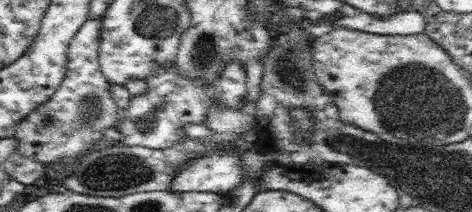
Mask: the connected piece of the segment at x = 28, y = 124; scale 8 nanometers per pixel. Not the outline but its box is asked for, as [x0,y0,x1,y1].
[17,17,120,166]

